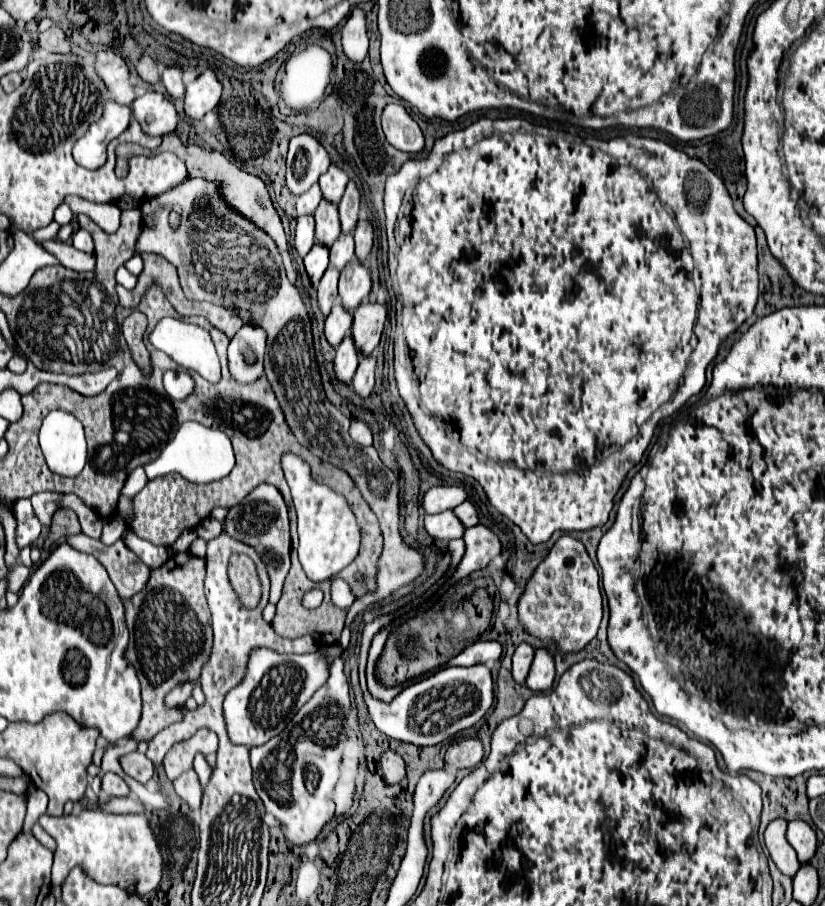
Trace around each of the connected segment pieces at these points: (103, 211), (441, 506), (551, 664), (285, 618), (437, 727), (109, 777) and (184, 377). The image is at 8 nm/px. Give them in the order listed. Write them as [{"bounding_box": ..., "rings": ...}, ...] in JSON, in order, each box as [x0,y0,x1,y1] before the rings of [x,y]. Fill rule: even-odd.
[{"bounding_box":[64,196,121,234],"rings":[[[67,196],[64,202],[71,208],[75,215],[87,215],[93,222],[97,222],[107,234],[115,232],[119,228],[121,210],[114,203],[93,203],[86,199],[73,196]]]},{"bounding_box":[423,486,467,514],"rings":[[[435,486],[425,494],[423,510],[427,514],[439,514],[445,510],[453,510],[465,500],[467,500],[467,492],[461,486]]]},{"bounding_box":[527,648,555,692],"rings":[[[539,648],[535,652],[535,660],[531,672],[527,676],[527,686],[537,692],[547,692],[553,688],[555,682],[555,660],[549,648]]]},{"bounding_box":[271,503,347,646],"rings":[[[292,503],[289,508],[289,521],[290,521],[290,535],[291,535],[291,570],[287,574],[287,580],[285,580],[285,586],[283,586],[283,596],[281,600],[277,602],[277,614],[271,622],[271,626],[275,628],[275,632],[283,638],[299,638],[299,636],[313,636],[317,644],[323,644],[323,646],[329,646],[329,644],[335,644],[337,642],[337,636],[341,634],[343,630],[343,624],[345,624],[345,618],[347,618],[347,610],[345,608],[337,608],[333,602],[331,602],[331,580],[327,582],[321,582],[321,584],[315,584],[311,580],[307,579],[305,572],[298,559],[297,548],[299,545],[299,538],[297,533],[297,516]],[[312,588],[321,588],[325,592],[325,600],[319,608],[315,610],[305,610],[301,605],[302,595]]]},{"bounding_box":[359,616,495,746],"rings":[[[379,616],[371,624],[365,624],[363,638],[361,638],[361,662],[359,662],[359,680],[365,694],[365,704],[369,708],[375,726],[383,734],[417,746],[435,746],[455,736],[457,732],[475,726],[489,712],[489,708],[495,702],[495,684],[493,684],[493,674],[485,664],[475,664],[469,668],[441,668],[431,676],[403,688],[391,702],[373,698],[365,680],[365,662],[367,662],[367,652],[371,648],[373,636],[385,626],[389,626],[389,616]]]},{"bounding_box":[101,772,129,798],"rings":[[[113,772],[103,774],[101,778],[101,792],[107,792],[111,798],[119,798],[119,796],[127,796],[129,794],[129,786],[125,784],[125,780]]]},{"bounding_box":[163,370,195,400],"rings":[[[167,370],[163,376],[165,390],[175,400],[185,400],[195,390],[195,380],[185,370]]]}]

